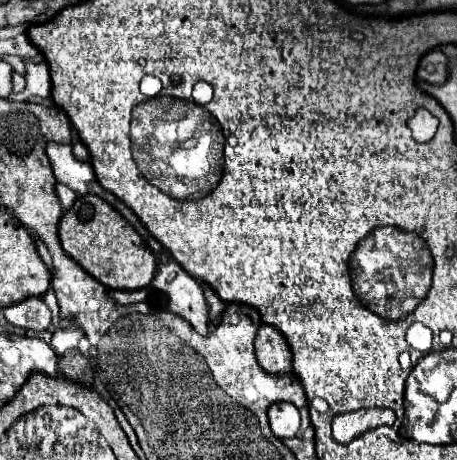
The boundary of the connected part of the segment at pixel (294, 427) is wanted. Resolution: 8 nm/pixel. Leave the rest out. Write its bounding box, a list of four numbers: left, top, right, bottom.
[268,402,300,438]

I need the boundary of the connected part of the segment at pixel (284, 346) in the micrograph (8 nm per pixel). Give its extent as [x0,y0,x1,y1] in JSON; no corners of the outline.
[256,324,292,374]

